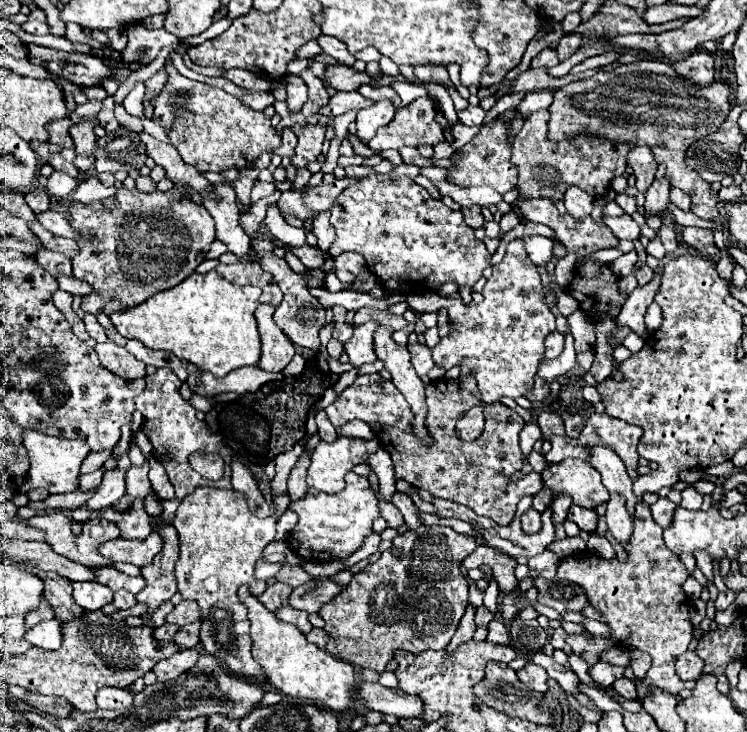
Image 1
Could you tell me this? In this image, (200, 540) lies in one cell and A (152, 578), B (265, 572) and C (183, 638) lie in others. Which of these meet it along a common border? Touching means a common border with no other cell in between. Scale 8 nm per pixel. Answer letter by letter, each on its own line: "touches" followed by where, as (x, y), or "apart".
A: touches (178, 554)
B: touches (254, 572)
C: touches (200, 630)

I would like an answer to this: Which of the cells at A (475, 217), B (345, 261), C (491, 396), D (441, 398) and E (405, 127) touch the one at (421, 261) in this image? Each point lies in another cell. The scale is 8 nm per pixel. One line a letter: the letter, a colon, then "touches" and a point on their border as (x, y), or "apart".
A: touches (465, 222)
B: touches (357, 253)
C: touches (421, 291)
D: apart
E: apart

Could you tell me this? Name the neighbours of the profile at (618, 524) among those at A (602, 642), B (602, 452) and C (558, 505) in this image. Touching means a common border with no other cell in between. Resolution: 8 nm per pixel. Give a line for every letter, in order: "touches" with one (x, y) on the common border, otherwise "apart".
A: touches (631, 532)
B: touches (625, 502)
C: apart

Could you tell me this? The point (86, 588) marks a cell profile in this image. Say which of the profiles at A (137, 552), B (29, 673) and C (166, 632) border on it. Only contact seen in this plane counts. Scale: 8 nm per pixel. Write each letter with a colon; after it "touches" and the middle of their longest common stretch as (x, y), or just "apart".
A: apart
B: touches (93, 610)
C: apart

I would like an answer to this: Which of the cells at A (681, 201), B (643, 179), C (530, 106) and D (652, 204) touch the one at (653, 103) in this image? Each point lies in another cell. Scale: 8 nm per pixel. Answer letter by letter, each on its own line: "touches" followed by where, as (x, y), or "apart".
A: touches (685, 193)
B: touches (651, 151)
C: touches (552, 99)
D: touches (669, 179)

